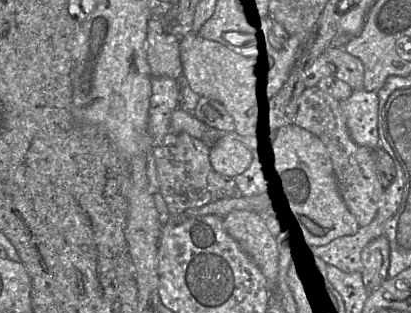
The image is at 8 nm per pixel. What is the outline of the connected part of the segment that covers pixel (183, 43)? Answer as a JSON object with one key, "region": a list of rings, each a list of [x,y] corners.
{"region":[[[188,32],[179,42],[183,75],[193,92],[220,101],[232,116],[239,135],[250,136],[261,121],[265,96],[262,83],[251,66],[239,55],[222,44]]]}

